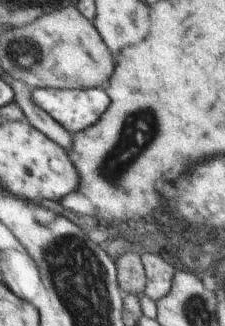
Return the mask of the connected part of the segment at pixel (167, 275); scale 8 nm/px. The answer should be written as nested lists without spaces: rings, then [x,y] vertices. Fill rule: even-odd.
[[[143,253],[140,257],[146,272],[146,287],[143,294],[157,302],[171,290],[177,270],[165,261],[163,255]]]

